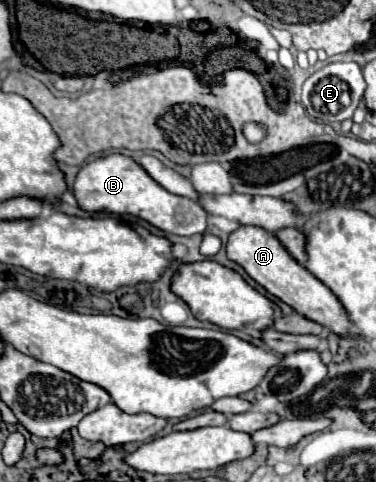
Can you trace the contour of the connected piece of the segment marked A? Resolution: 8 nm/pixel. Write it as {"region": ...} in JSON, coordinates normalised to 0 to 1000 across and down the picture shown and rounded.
{"region":[[[641,465],[630,477],[609,485],[609,498],[598,506],[604,535],[630,544],[684,589],[694,589],[715,610],[737,614],[758,631],[769,631],[779,643],[806,651],[822,664],[838,664],[859,672],[870,685],[923,697],[934,693],[934,668],[923,664],[918,639],[896,622],[896,614],[854,585],[843,581],[811,552],[785,544],[774,527],[763,527],[758,510],[742,502],[742,494],[689,469],[652,469]]]}

